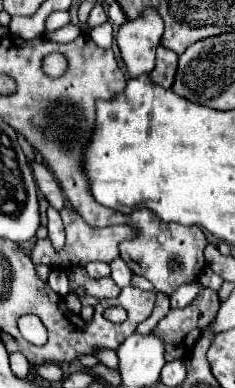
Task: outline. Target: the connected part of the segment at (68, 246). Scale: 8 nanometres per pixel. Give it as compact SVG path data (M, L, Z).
M64 206L60 210L60 216L62 216L62 222L64 222L64 228L66 228L66 244L64 244L64 248L56 252L56 248L52 246L52 242L48 238L36 240L36 244L34 244L32 252L30 252L30 258L32 258L34 264L46 264L50 268L66 270L70 266L82 266L84 268L90 262L112 262L118 256L118 244L122 240L130 240L138 232L136 228L132 228L128 224L108 226L108 228L94 230L88 224L84 224L84 220L80 218L80 214L74 208L70 208L70 206Z

